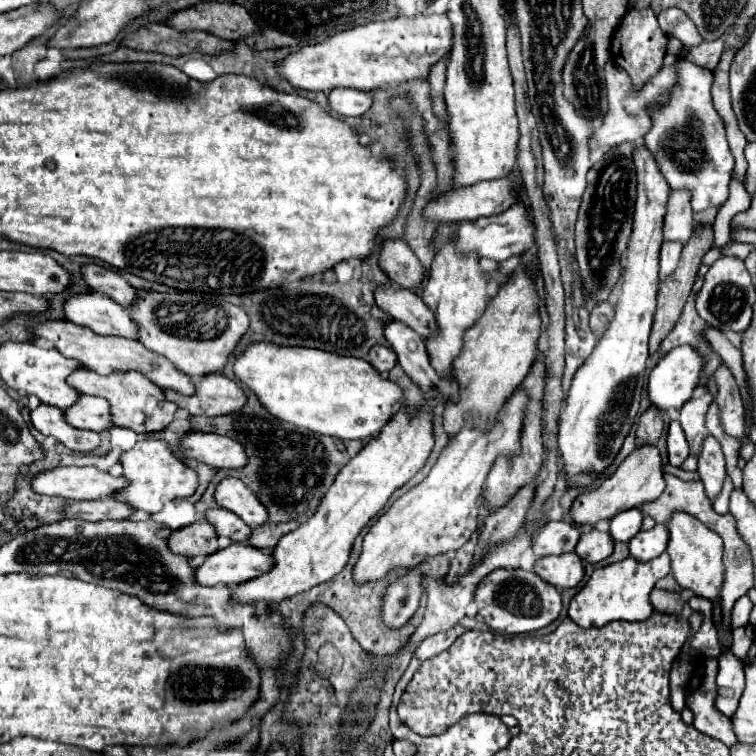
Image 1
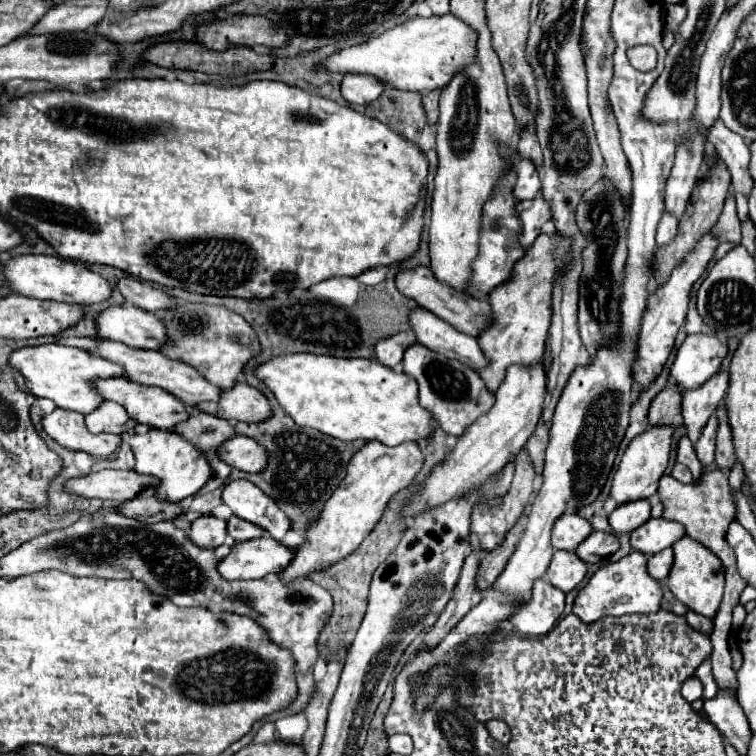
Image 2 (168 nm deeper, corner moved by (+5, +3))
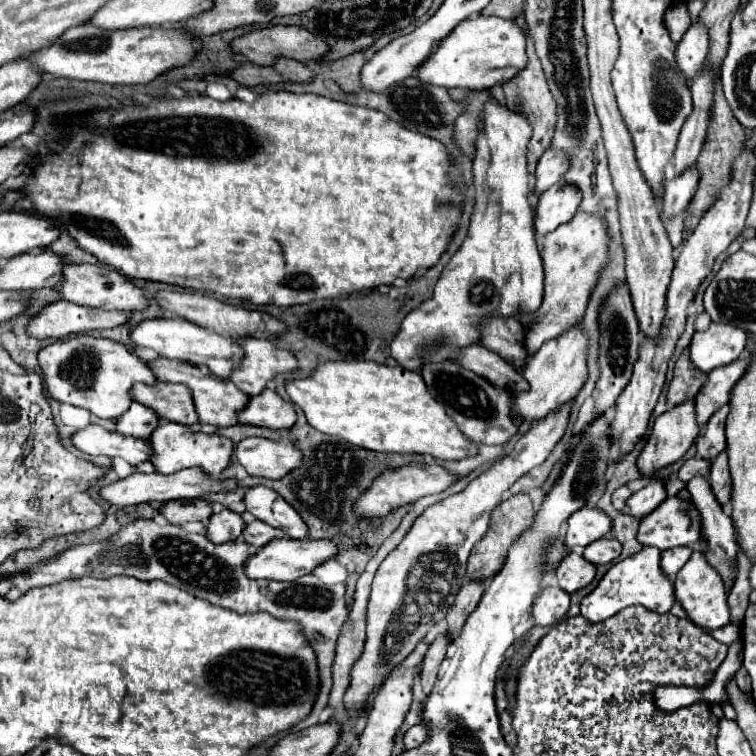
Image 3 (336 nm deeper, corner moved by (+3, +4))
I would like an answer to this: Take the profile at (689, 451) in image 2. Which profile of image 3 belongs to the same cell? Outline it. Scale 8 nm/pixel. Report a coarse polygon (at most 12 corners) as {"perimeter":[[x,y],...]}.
{"perimeter":[[707,478],[687,482],[707,560],[733,586],[735,528]]}

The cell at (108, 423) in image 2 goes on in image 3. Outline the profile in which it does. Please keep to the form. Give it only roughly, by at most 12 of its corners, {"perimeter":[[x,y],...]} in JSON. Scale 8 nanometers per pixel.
{"perimeter":[[133,402],[115,420],[115,432],[149,438],[159,418]]}

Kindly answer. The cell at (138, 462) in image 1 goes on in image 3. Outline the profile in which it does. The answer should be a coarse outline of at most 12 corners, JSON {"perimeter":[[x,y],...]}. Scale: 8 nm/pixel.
{"perimeter":[[175,422],[149,436],[155,472],[229,464],[233,442]]}

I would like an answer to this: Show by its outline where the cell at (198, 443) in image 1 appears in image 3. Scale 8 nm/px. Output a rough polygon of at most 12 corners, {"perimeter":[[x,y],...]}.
{"perimeter":[[245,438],[235,456],[251,476],[283,478],[301,464],[293,444]]}

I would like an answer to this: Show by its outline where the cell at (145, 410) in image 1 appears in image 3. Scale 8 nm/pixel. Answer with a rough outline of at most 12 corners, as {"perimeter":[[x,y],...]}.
{"perimeter":[[137,384],[133,400],[163,420],[197,422],[185,384]]}

